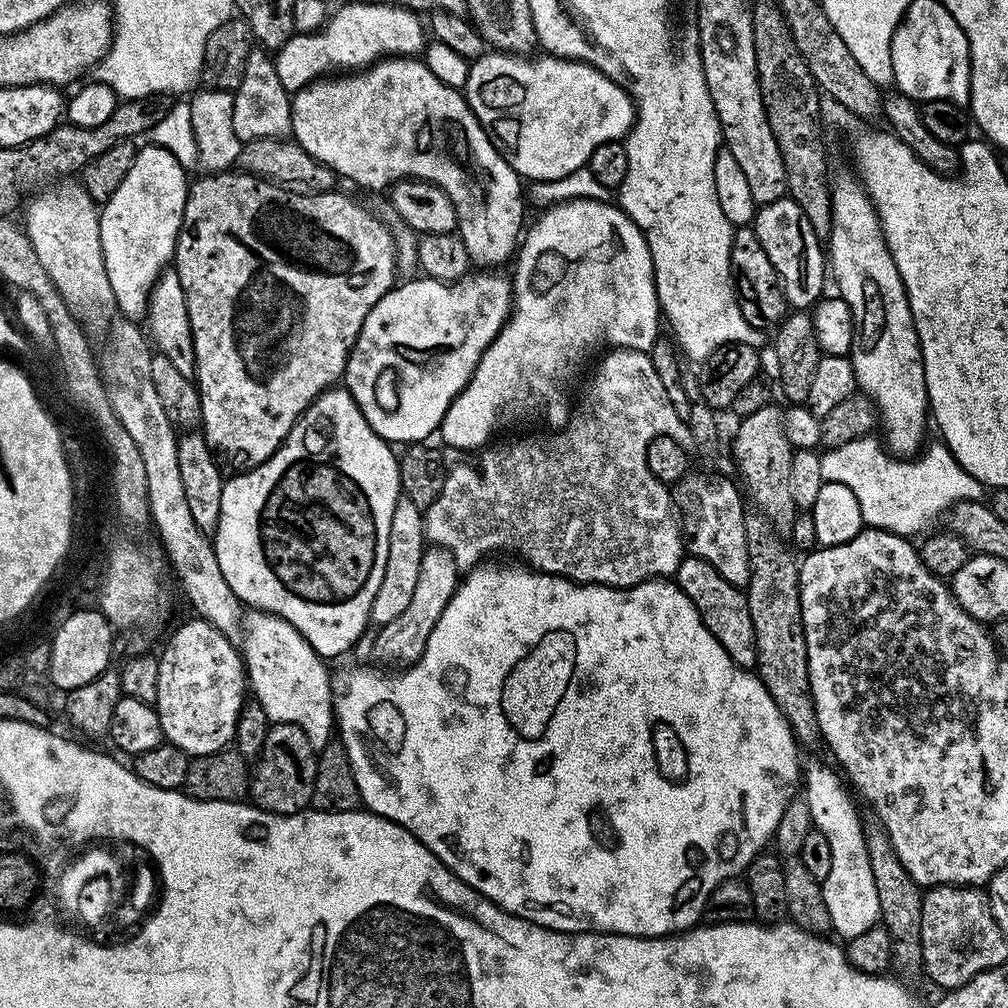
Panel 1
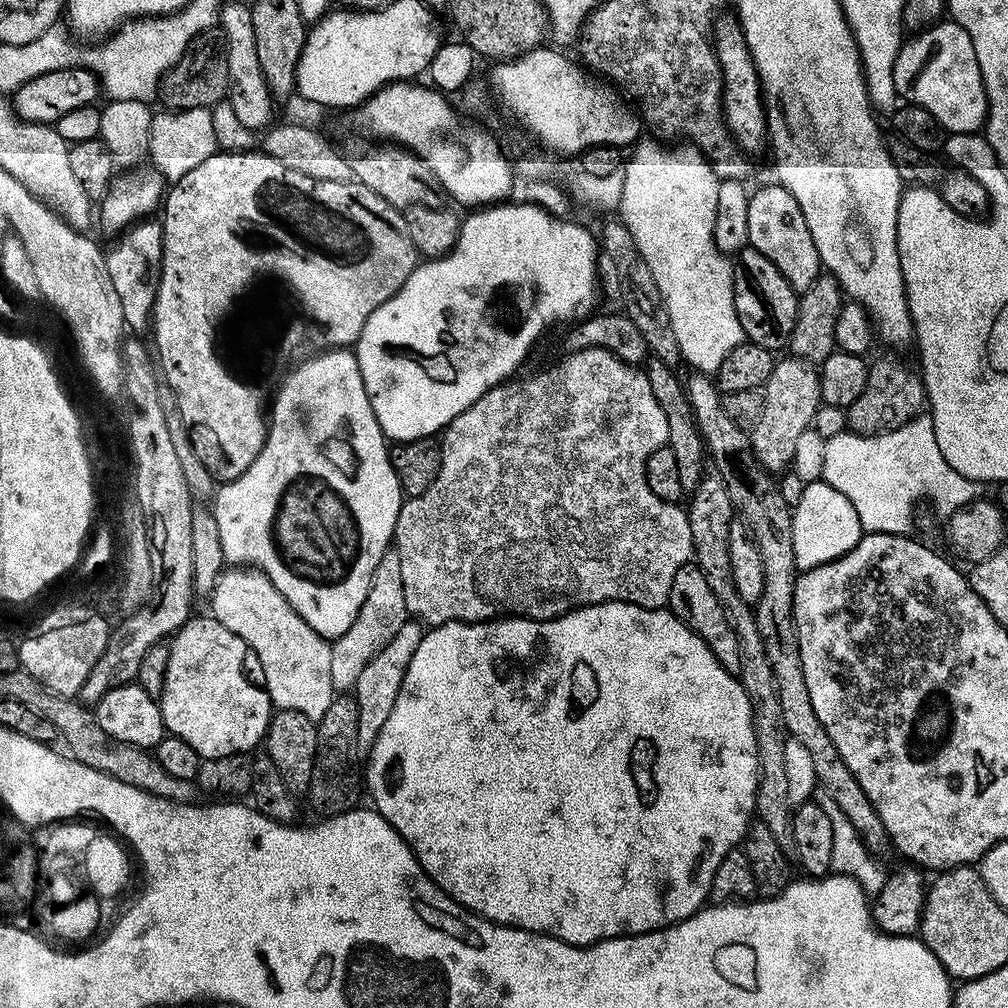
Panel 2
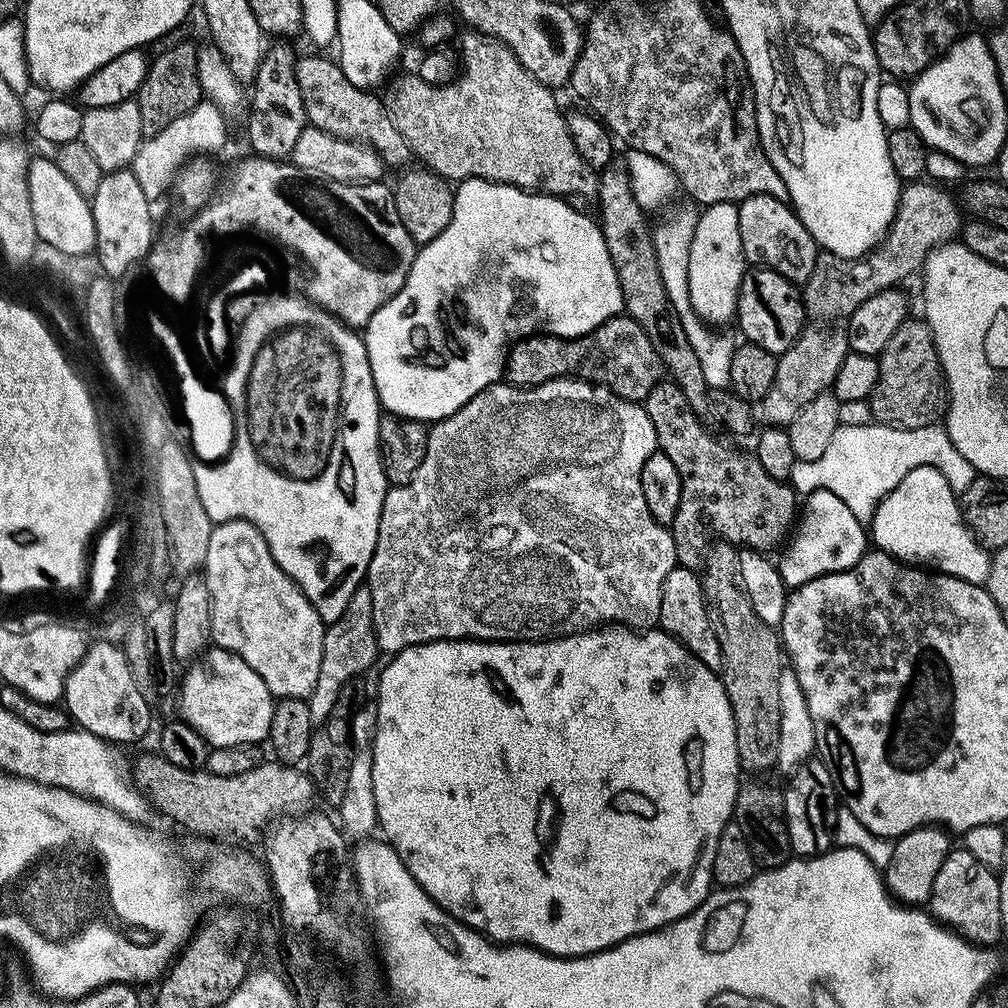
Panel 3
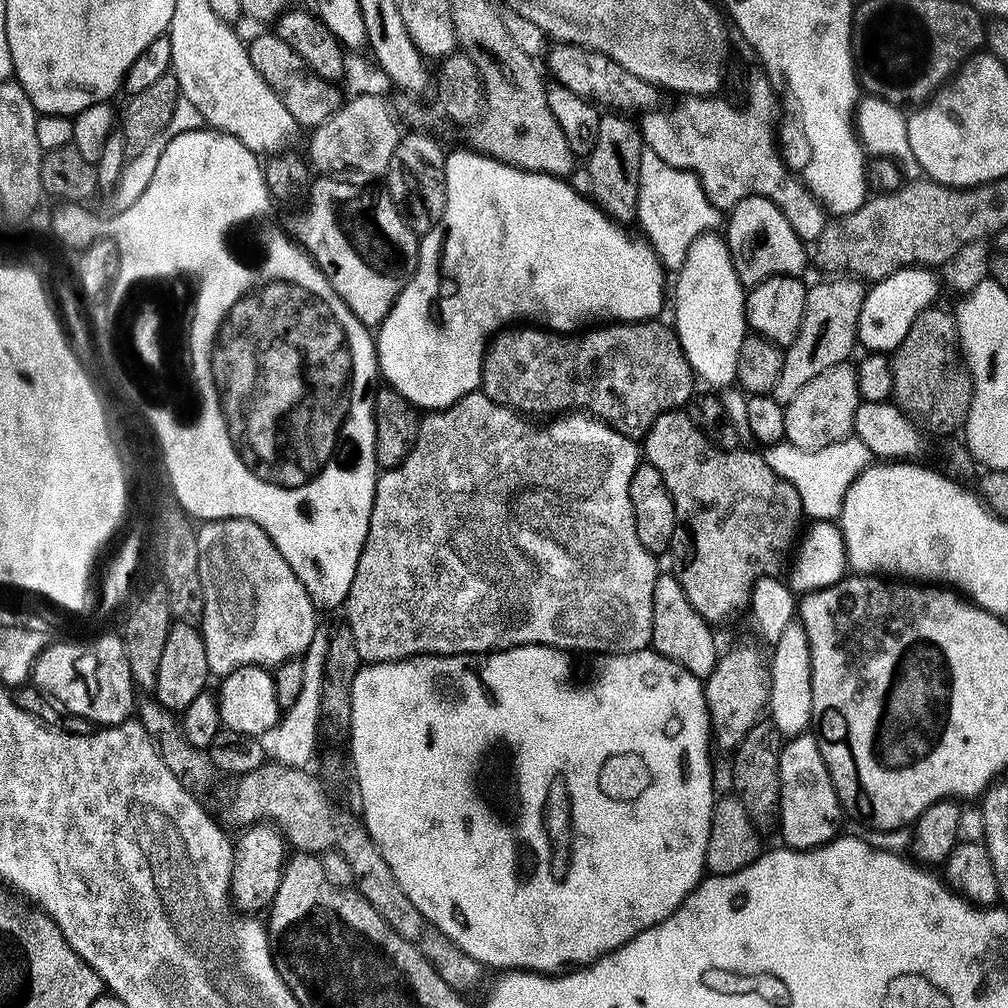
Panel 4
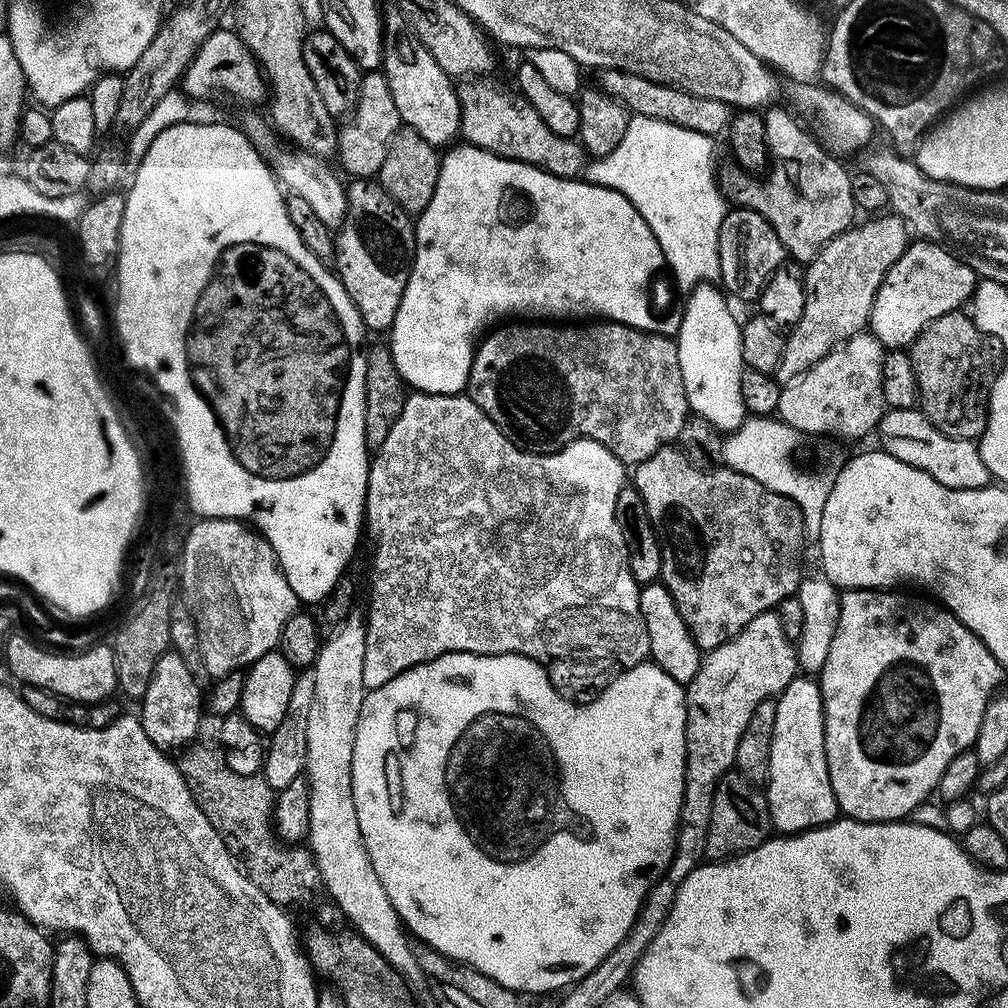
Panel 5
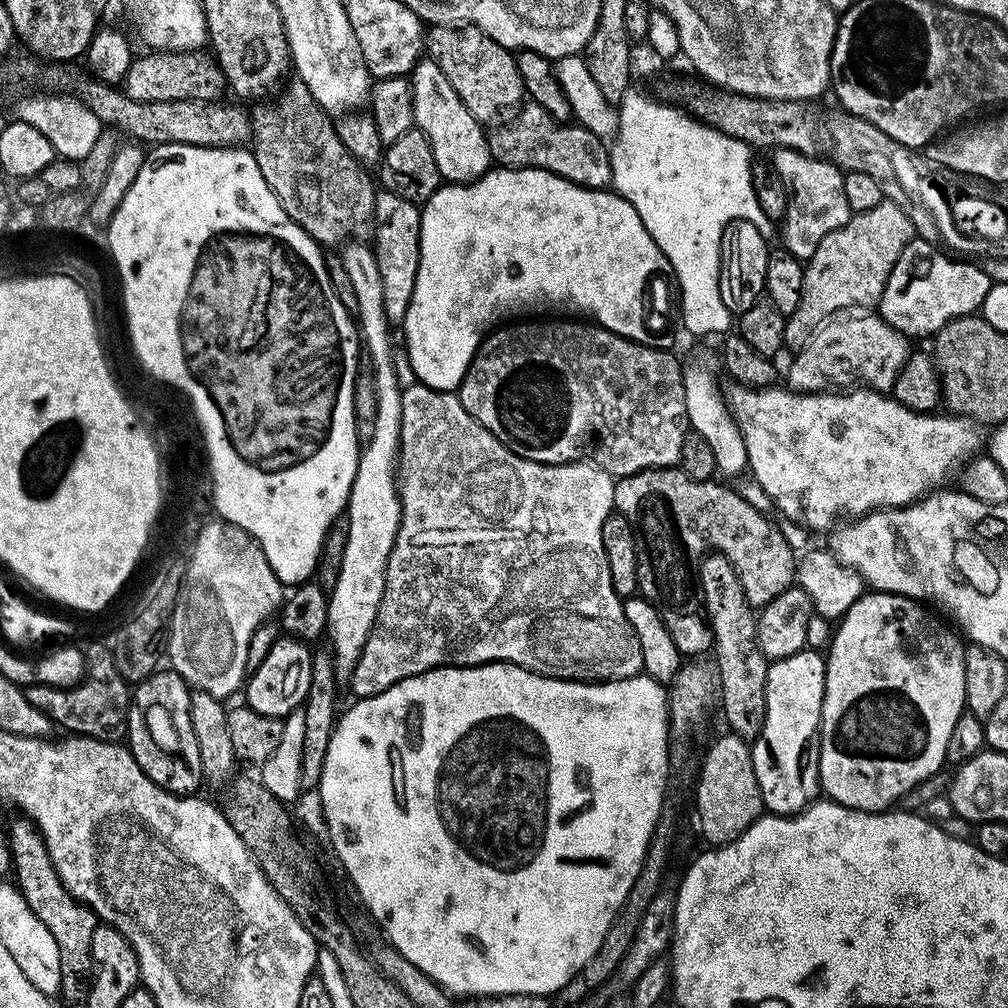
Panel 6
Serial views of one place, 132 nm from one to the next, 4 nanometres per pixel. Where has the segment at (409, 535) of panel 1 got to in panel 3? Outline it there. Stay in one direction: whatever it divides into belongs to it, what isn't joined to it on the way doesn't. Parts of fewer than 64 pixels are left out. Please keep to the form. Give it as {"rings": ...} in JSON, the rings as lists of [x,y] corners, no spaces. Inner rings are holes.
{"rings":[[[366,586],[358,587],[350,598],[342,618],[331,621],[324,629],[322,642],[322,666],[318,670],[318,682],[308,697],[310,716],[313,725],[319,726],[328,720],[341,692],[349,687],[355,676],[360,676],[372,663],[381,650],[376,644],[376,629],[372,626],[372,599]]]}

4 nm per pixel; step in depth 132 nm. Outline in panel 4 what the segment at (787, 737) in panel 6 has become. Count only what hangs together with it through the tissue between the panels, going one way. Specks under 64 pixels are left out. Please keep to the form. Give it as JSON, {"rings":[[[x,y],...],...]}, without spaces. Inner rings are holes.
{"rings":[[[812,734],[791,737],[780,753],[780,819],[778,836],[789,848],[821,848],[835,840],[840,828],[842,809],[832,785],[819,739]],[[840,828],[840,829],[839,829]]]}

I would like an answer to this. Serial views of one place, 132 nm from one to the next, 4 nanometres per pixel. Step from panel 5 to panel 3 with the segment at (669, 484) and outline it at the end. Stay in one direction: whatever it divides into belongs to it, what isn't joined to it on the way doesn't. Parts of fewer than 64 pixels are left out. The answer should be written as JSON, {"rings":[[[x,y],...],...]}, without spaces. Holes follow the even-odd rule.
{"rings":[[[671,379],[661,380],[642,403],[646,414],[650,414],[650,422],[654,422],[657,449],[664,452],[670,462],[674,462],[678,478],[682,478],[682,498],[678,502],[678,514],[670,525],[677,565],[681,568],[699,569],[708,545],[717,538],[740,548],[755,548],[757,552],[767,553],[768,548],[779,549],[793,531],[794,521],[798,516],[798,493],[791,483],[766,474],[755,455],[748,454],[744,464],[736,464],[735,454],[718,437],[708,433],[701,417],[696,415],[690,402],[686,402],[686,394],[682,394],[680,387]]]}

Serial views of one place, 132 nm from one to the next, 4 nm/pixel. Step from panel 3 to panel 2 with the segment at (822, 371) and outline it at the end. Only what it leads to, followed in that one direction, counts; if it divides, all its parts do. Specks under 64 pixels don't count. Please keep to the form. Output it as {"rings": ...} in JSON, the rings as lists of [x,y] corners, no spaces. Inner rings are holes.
{"rings":[[[777,359],[772,365],[770,378],[763,386],[764,405],[758,426],[750,433],[752,449],[766,471],[780,474],[791,465],[798,438],[806,429],[813,427],[820,399],[820,373],[804,360]]]}

